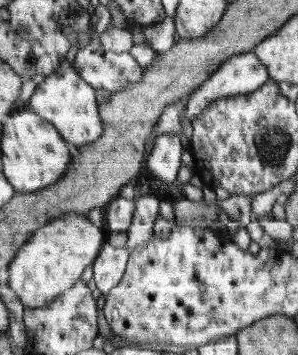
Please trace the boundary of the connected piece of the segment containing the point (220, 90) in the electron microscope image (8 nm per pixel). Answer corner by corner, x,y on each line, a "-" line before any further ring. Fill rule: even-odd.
253,50
241,52
233,55
219,65
218,69
211,74
210,79
202,83
197,91
194,91
188,98
187,106
185,106
184,116
193,122
199,114
202,114
204,108
209,102
214,102
218,98
226,98
226,96
236,96
237,94
248,94
249,91
255,91
262,87
269,80
269,74
266,65
259,60

